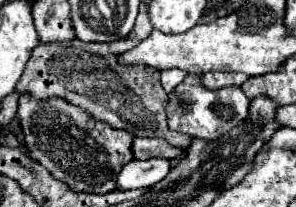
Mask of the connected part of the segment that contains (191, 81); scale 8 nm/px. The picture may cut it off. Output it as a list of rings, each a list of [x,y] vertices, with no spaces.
[[[186,76],[182,84],[176,86],[176,92],[168,94],[166,100],[166,116],[168,116],[168,128],[188,134],[192,138],[202,140],[218,140],[224,136],[230,128],[234,128],[238,122],[242,122],[248,116],[248,96],[238,86],[220,88],[220,90],[208,90],[202,86],[198,76]]]

